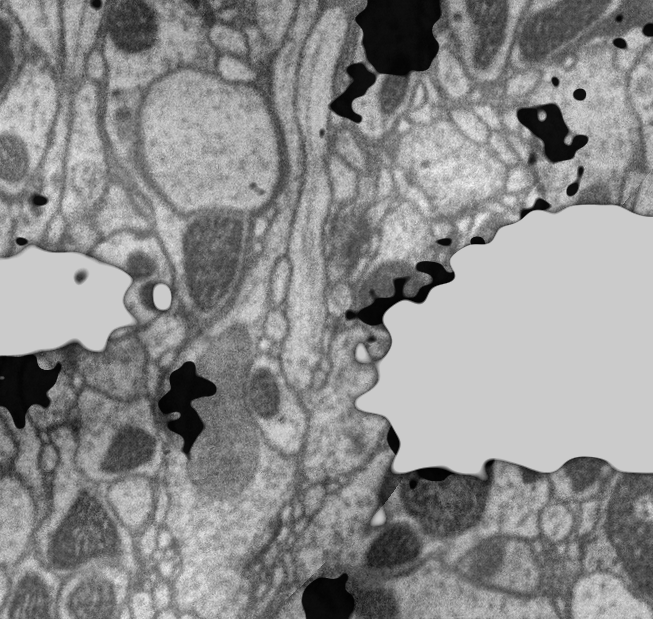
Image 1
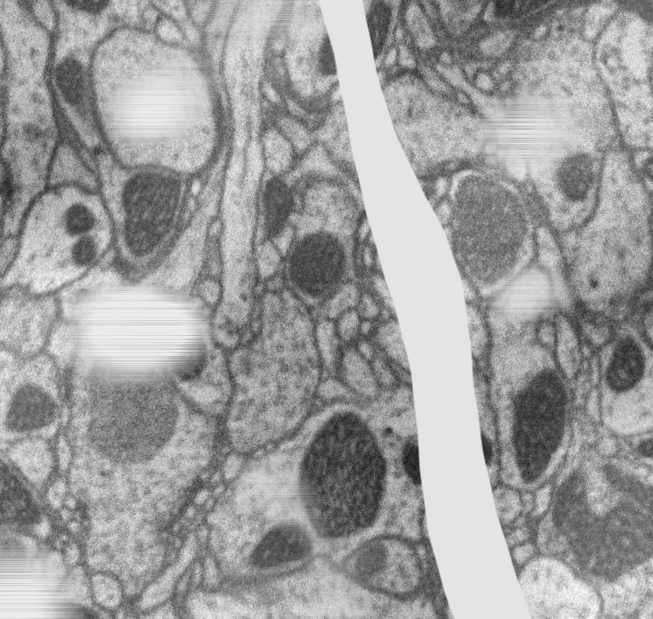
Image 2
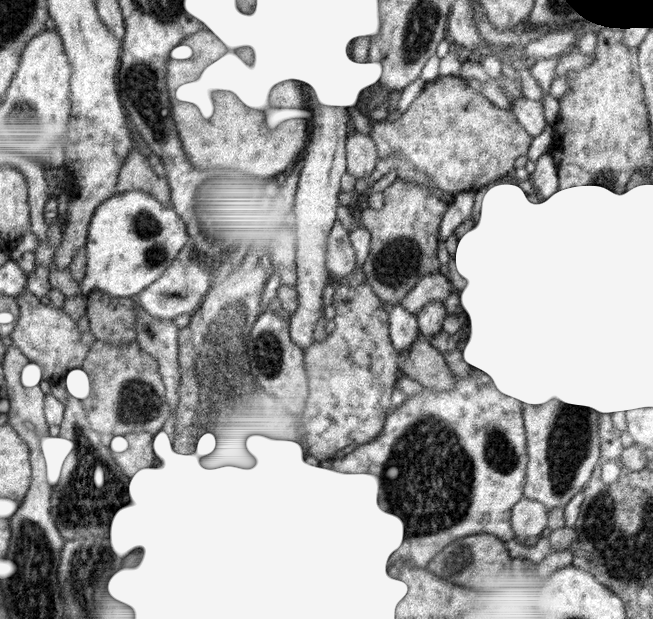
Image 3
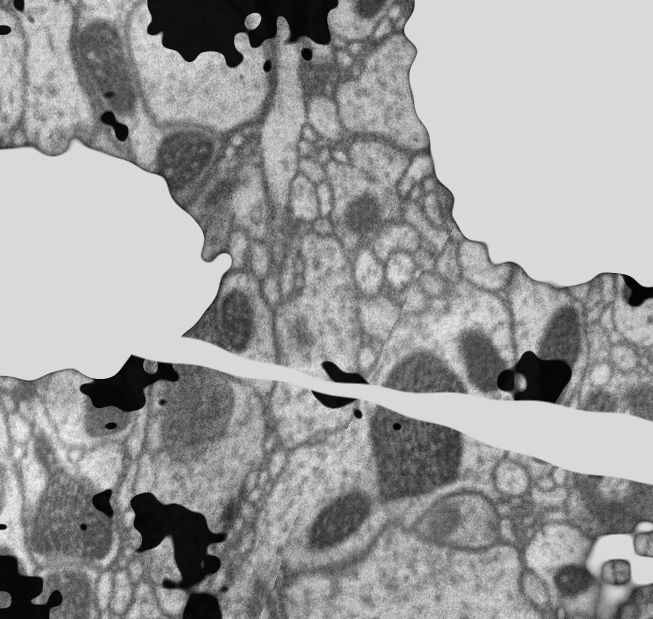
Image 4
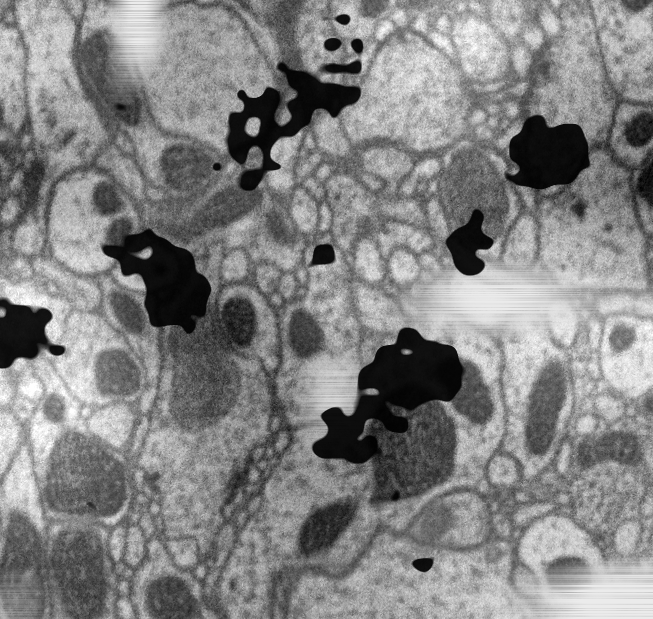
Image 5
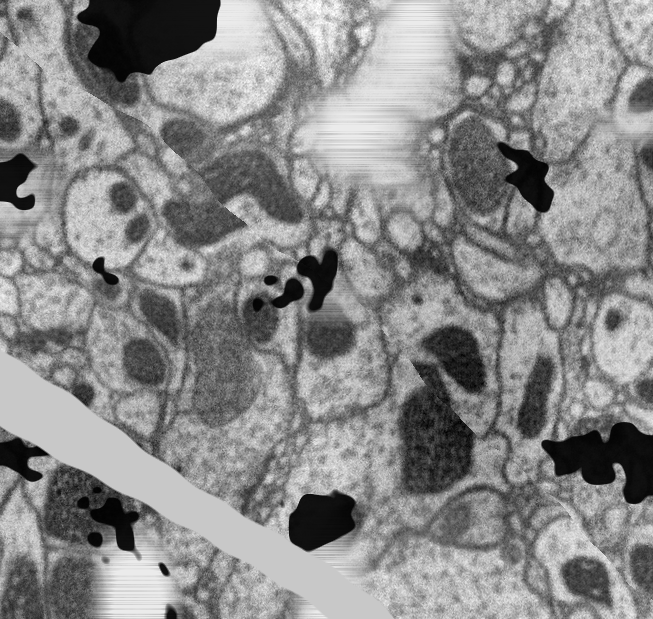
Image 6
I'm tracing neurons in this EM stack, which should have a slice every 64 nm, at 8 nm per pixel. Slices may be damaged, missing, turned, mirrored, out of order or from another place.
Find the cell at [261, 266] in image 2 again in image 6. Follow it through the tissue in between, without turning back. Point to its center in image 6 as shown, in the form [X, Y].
[306, 182]

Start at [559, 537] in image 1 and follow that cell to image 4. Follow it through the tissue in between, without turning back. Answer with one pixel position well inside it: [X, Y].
[512, 479]

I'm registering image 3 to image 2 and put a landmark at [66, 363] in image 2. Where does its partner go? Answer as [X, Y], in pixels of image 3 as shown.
[167, 359]

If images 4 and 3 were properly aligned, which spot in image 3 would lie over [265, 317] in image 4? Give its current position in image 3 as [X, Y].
[295, 352]

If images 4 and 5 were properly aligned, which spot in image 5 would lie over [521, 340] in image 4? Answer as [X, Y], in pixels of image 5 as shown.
[510, 382]

